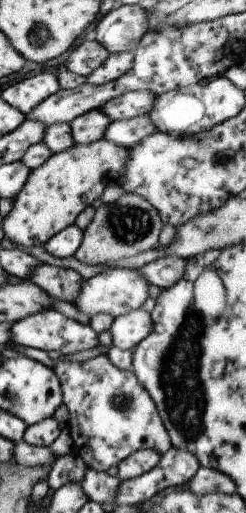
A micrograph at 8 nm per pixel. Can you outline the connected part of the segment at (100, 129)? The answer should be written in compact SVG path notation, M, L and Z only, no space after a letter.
M95 108L75 119L70 125L70 134L75 144L88 144L104 137L106 127L111 123L101 108Z

